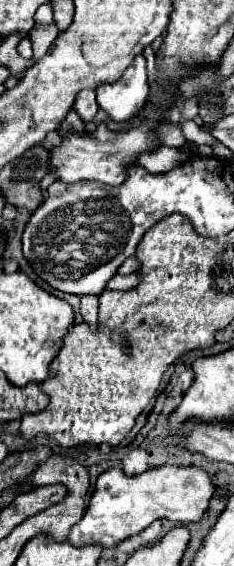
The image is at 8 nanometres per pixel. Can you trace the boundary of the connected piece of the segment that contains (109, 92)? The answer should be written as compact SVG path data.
M138 54L124 70L124 74L112 84L100 84L96 88L98 106L108 112L114 122L130 120L148 100L150 86L146 74L146 58Z

